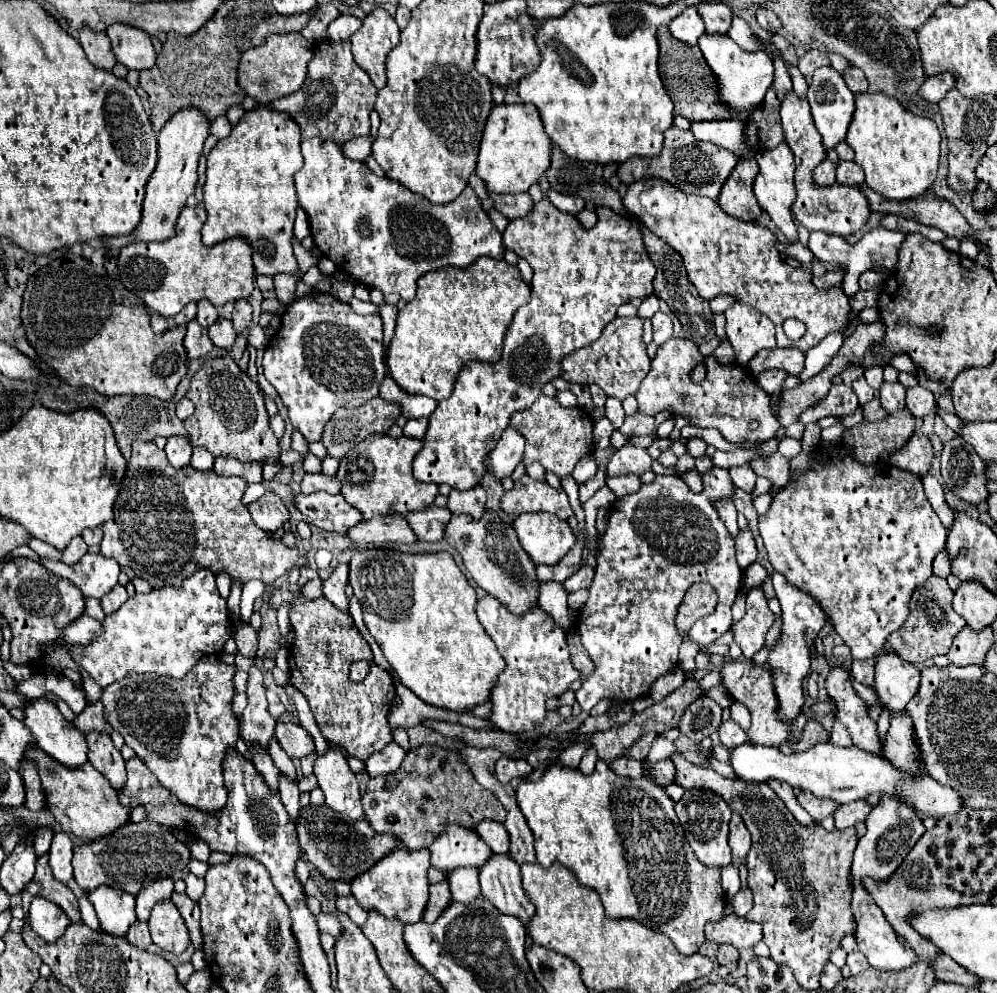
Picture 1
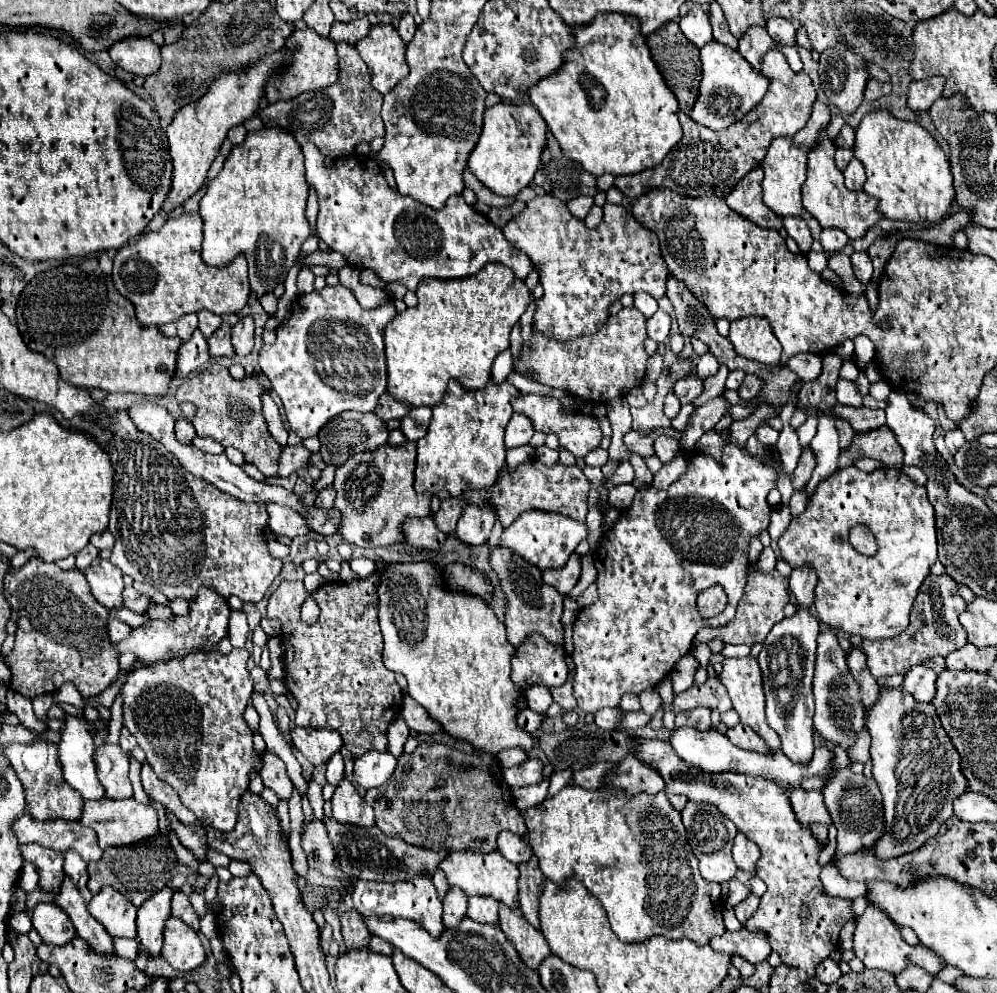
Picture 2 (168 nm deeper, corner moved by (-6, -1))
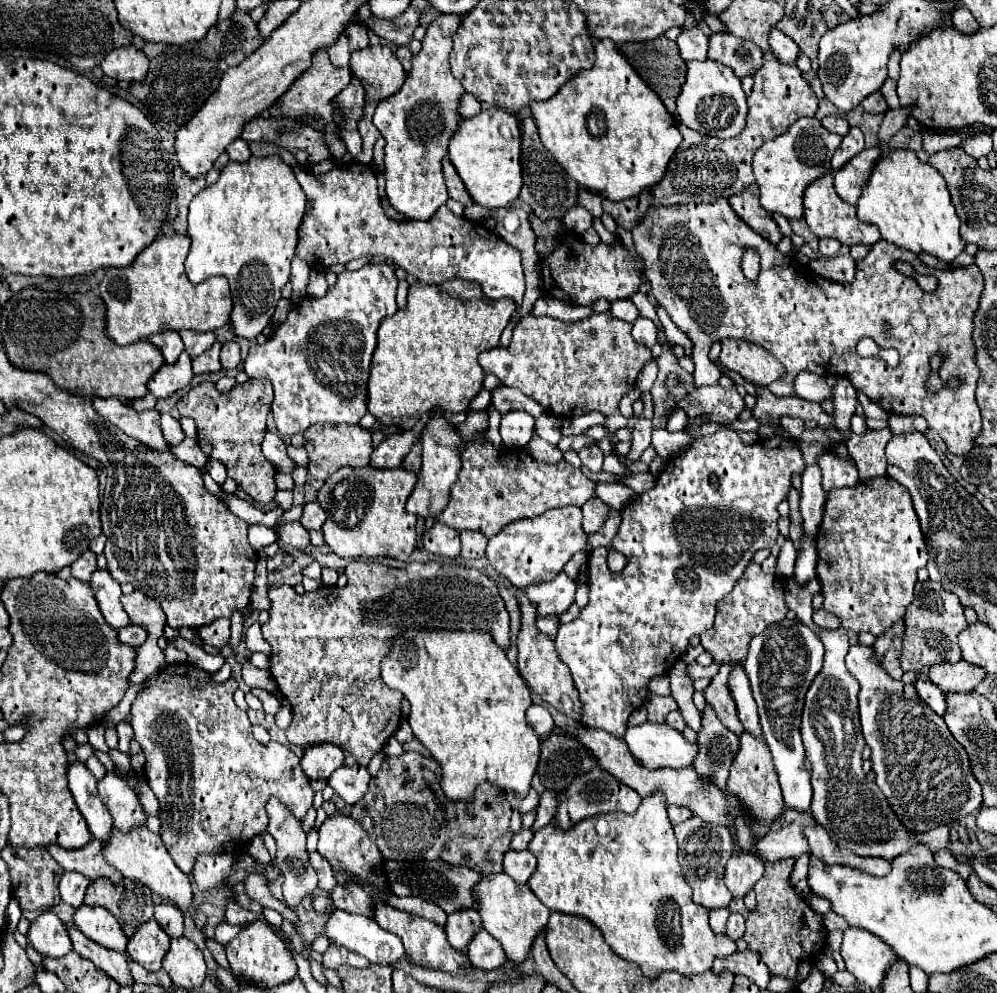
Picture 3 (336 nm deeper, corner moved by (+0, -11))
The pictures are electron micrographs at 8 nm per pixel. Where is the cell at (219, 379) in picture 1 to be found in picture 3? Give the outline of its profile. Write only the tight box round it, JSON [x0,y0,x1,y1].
[178,379,276,503]

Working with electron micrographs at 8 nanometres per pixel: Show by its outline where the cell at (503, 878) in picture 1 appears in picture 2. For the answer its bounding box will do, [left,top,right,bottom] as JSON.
[498,903,550,969]

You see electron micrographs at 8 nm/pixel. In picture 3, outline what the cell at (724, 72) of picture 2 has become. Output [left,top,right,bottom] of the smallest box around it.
[674,59,748,139]

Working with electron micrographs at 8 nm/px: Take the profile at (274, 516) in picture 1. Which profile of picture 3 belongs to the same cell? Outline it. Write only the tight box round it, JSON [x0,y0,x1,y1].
[278,521,310,549]

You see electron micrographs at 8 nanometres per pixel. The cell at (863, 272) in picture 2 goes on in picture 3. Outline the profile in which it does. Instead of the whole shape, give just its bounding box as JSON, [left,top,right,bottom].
[810,253,856,283]

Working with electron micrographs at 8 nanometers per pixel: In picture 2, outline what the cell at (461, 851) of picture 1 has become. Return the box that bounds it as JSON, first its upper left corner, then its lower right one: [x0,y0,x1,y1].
[438,851,518,907]

